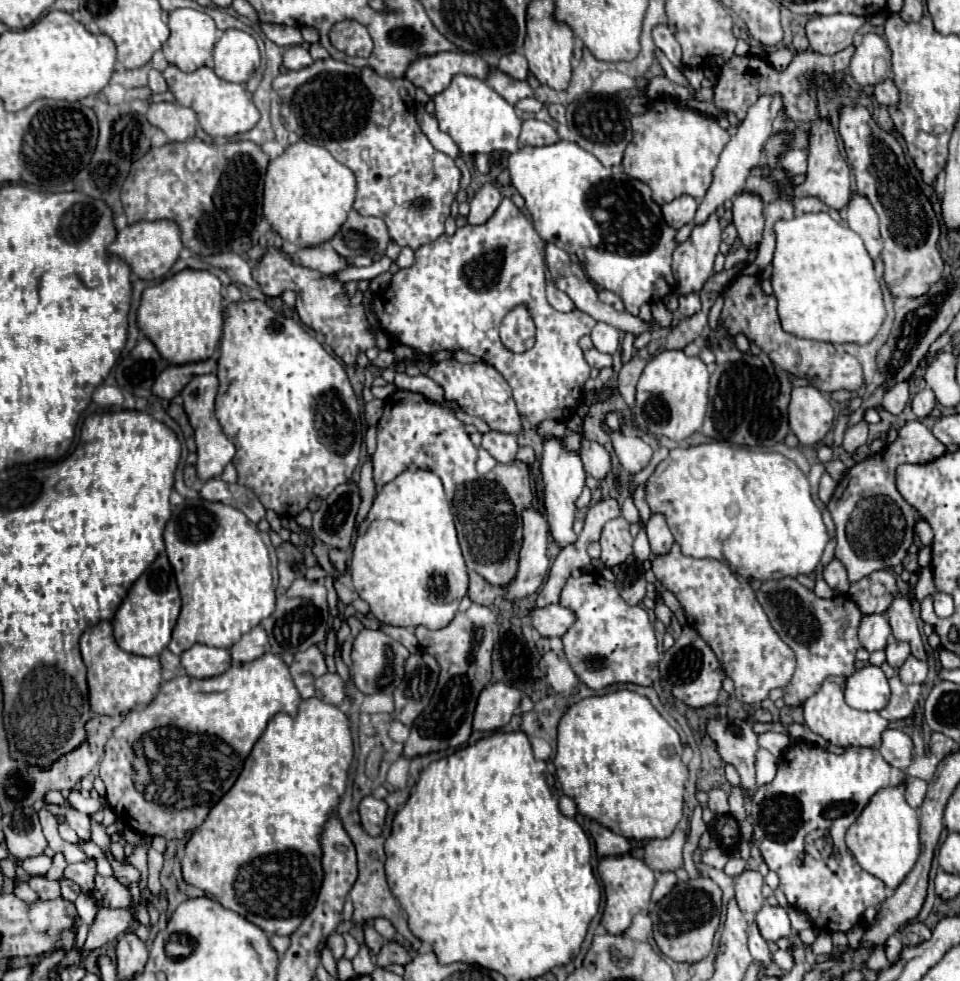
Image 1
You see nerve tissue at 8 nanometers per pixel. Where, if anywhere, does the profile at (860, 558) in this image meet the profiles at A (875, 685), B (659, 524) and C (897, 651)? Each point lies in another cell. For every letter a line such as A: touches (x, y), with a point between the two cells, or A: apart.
A: apart
B: apart
C: apart

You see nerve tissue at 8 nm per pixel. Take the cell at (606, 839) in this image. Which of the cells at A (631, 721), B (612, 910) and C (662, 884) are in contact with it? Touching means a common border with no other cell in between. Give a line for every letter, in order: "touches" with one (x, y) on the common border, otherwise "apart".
A: touches (609, 829)
B: touches (615, 854)
C: apart

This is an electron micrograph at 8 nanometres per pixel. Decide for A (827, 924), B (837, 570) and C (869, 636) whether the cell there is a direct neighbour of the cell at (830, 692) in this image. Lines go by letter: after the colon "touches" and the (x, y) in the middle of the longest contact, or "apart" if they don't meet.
A: touches (860, 746)
B: apart
C: apart

